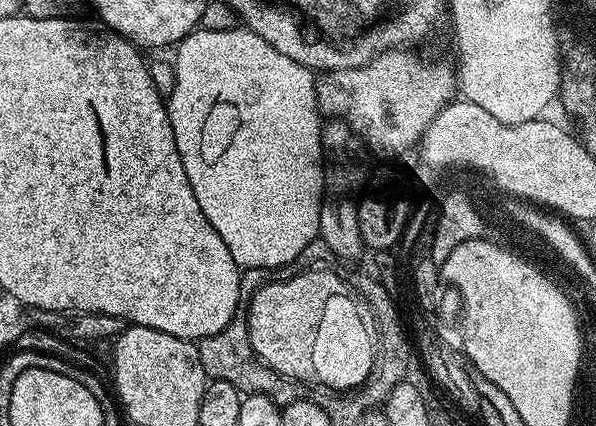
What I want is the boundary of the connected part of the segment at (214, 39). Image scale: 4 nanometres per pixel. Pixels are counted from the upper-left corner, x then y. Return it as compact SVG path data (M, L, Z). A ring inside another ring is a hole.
M235 27L228 31L208 31L197 28L189 33L176 46L178 54L172 57L176 71L176 87L172 87L172 95L165 98L166 114L172 127L172 135L176 139L176 151L180 151L180 163L184 163L184 171L188 175L188 183L192 183L192 191L196 195L196 203L200 203L200 211L204 211L208 223L216 227L216 235L224 239L224 247L232 254L232 259L242 269L275 269L284 263L292 263L318 237L320 227L320 207L322 206L322 186L324 184L324 158L322 155L323 118L318 111L316 95L316 77L307 65L296 63L296 59L288 59L288 55L280 55L272 43L260 39L253 31L245 27Z

